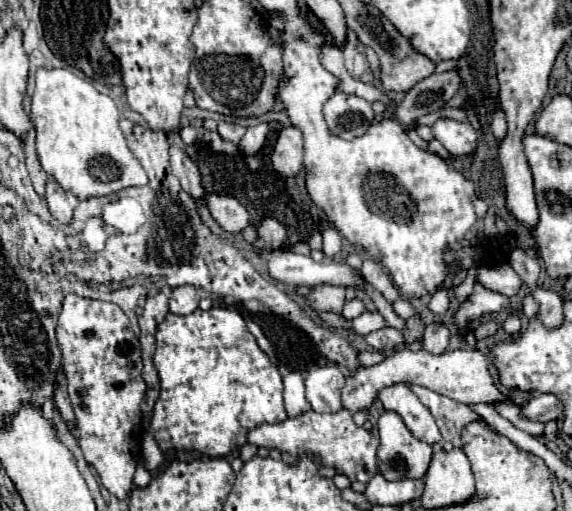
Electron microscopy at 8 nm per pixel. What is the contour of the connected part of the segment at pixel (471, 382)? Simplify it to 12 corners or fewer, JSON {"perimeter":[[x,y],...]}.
{"perimeter":[[400,348],[346,378],[352,414],[398,382],[462,404],[508,402],[480,350]]}

